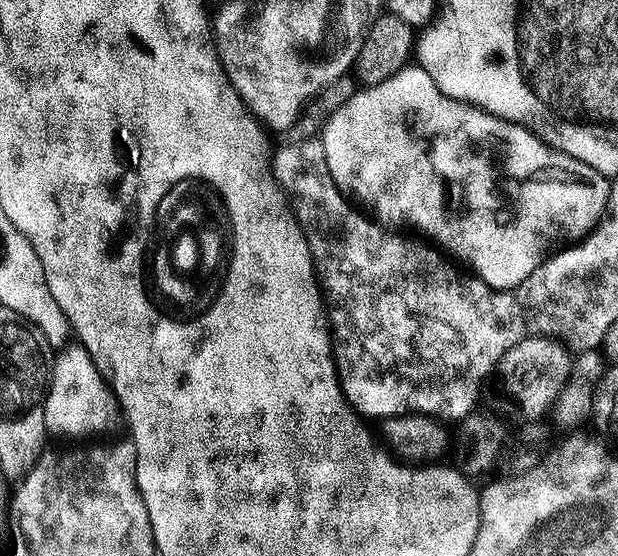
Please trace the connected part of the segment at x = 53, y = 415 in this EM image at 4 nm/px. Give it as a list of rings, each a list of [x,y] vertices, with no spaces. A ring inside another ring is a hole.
[[[69,345],[55,357],[52,367],[52,380],[48,383],[48,395],[44,401],[45,431],[49,435],[61,434],[64,438],[88,438],[91,434],[110,429],[116,418],[118,422],[116,397],[112,395],[108,383],[98,368],[94,368],[94,362],[83,346]]]

